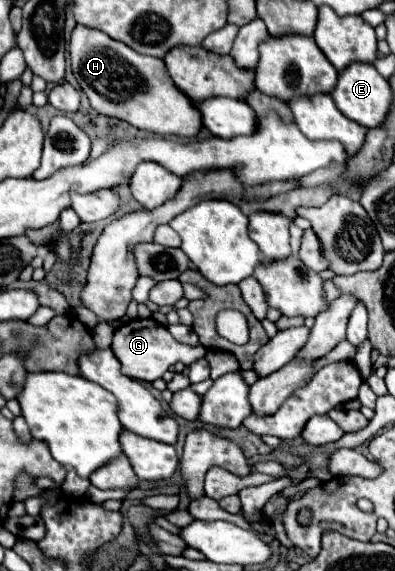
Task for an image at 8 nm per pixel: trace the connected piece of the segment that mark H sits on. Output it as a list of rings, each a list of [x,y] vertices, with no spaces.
[[[77,24],[71,34],[69,54],[73,74],[95,112],[125,120],[131,126],[157,136],[195,138],[203,128],[199,110],[173,84],[163,60],[137,54],[127,44],[81,24]]]

